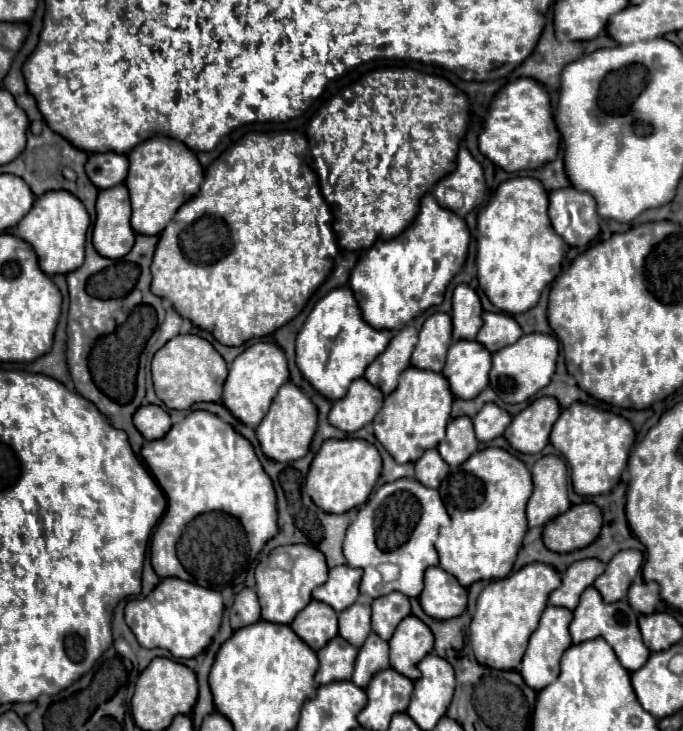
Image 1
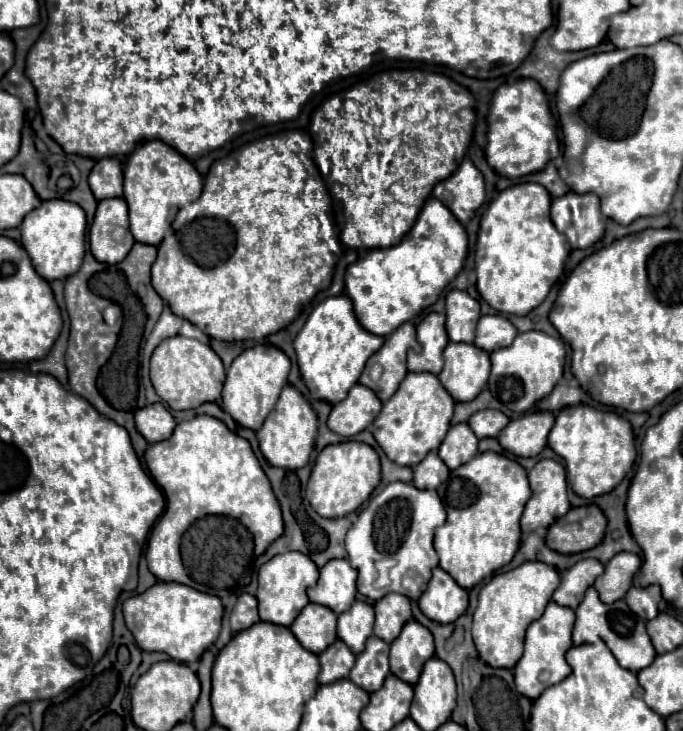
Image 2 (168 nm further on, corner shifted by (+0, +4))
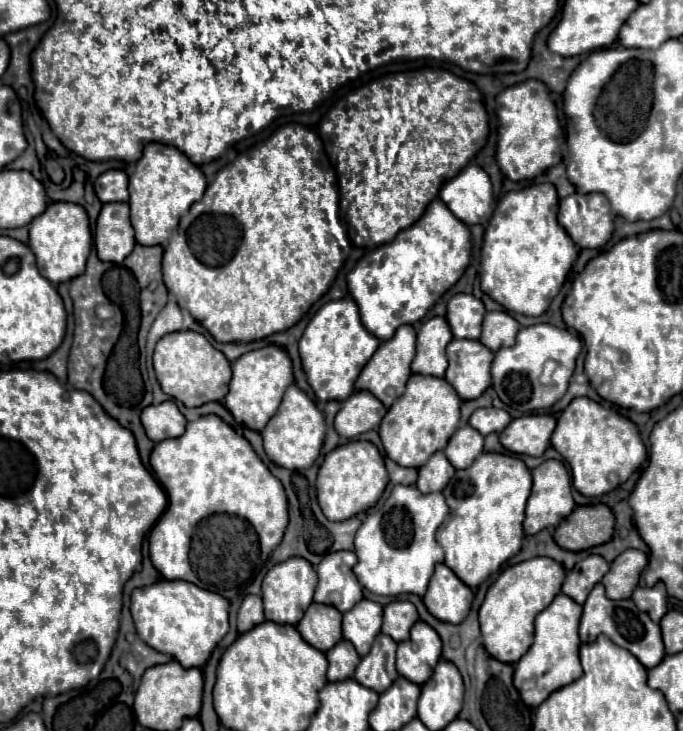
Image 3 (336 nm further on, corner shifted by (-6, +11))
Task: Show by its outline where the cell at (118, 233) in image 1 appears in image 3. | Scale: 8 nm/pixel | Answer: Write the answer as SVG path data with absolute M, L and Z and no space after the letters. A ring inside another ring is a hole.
M114 202L104 204L96 222L96 252L98 258L112 264L122 264L122 260L136 246L134 228L128 216L128 204Z

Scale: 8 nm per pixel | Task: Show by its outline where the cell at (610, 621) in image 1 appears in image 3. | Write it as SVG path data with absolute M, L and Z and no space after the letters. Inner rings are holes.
M596 584L592 588L588 600L584 602L584 614L580 620L580 640L584 644L588 644L588 642L594 642L600 634L608 636L614 644L632 652L648 670L658 666L664 658L664 644L662 644L662 636L660 636L660 626L654 624L646 612L638 610L632 600L618 600L618 602L610 600L604 594L604 586Z

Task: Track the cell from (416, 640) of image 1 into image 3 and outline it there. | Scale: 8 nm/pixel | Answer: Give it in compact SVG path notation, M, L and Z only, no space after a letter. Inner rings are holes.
M416 622L410 630L410 640L398 644L396 670L406 680L422 686L434 672L442 654L440 636L428 624Z

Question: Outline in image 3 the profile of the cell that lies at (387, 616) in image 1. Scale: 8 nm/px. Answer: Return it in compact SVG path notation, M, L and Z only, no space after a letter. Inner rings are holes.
M398 600L384 608L382 634L390 636L394 642L404 642L410 638L410 628L418 622L418 612L412 602Z

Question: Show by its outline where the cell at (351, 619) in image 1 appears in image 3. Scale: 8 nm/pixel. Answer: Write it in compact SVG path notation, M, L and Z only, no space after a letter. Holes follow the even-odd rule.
M360 600L344 614L344 638L350 640L360 656L370 652L370 644L382 626L382 606L372 600Z

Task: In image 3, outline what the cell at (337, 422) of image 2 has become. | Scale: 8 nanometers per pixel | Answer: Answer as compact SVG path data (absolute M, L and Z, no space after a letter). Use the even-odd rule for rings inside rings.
M356 392L342 402L342 408L334 420L334 428L340 436L354 438L368 430L374 430L384 414L386 408L382 408L382 404L378 404L370 392Z

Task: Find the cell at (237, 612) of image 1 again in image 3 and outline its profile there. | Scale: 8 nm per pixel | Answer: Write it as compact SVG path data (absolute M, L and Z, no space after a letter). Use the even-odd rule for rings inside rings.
M246 596L240 610L238 610L238 632L244 634L248 630L252 630L254 626L262 624L264 618L264 610L262 610L262 598L260 596Z

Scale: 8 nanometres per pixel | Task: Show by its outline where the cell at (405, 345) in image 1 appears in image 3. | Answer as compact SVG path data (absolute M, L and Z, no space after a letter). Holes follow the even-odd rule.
M404 324L402 328L398 328L394 338L390 338L378 346L378 352L374 352L374 356L370 358L366 368L360 372L360 376L354 384L354 390L356 392L366 390L366 392L374 394L386 408L390 408L392 402L404 394L404 386L412 374L410 364L412 364L414 356L416 356L416 330L414 330L414 326Z

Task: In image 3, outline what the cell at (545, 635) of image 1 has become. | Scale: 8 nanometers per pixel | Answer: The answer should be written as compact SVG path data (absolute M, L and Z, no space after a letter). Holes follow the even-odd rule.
M558 594L552 600L552 604L536 616L534 644L514 664L514 686L526 706L540 706L552 692L582 676L582 666L578 658L580 616L582 616L582 606L570 600L566 594Z

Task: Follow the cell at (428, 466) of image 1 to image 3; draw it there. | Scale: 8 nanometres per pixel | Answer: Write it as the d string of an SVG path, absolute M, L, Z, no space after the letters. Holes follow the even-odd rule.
M436 452L434 456L430 456L430 460L418 468L418 482L416 488L420 492L442 492L444 486L450 482L450 478L454 476L454 466L446 460L444 452Z

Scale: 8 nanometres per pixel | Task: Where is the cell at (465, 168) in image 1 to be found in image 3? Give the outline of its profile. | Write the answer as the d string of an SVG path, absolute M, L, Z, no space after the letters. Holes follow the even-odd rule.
M476 164L466 166L458 176L446 182L444 188L440 190L440 200L466 226L474 224L486 226L494 210L490 178Z

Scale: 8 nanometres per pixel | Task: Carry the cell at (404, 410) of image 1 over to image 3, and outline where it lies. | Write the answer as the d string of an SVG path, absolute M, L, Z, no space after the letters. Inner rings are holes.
M412 374L408 384L406 384L406 392L404 392L402 400L396 400L392 404L392 408L388 410L388 414L384 416L384 420L380 424L380 440L382 440L382 446L386 450L386 456L390 460L394 460L396 464L404 466L404 468L420 468L420 466L424 466L426 460L434 452L446 448L450 436L456 432L458 422L460 422L460 404L462 404L460 396L454 392L454 388L444 378Z

